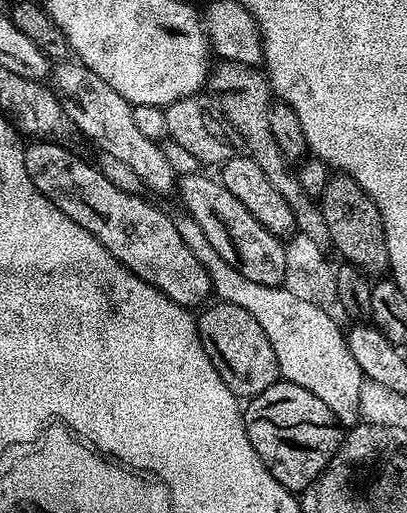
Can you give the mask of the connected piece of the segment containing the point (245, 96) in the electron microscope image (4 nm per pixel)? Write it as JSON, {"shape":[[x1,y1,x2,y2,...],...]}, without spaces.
{"shape":[[224,61,218,65,220,66,213,68,208,85,210,89,212,87,213,94,222,95,218,99,218,104,224,117,242,135,247,154,265,172,266,179,273,184,273,188,277,188,282,199,289,204,291,214,294,215,295,230,311,239,320,250,329,252,333,248,332,241,319,204,302,189,297,174,288,167,289,162,284,150,278,147,274,135,271,134,269,107,272,102,272,92,265,74,253,67,238,63]]}

